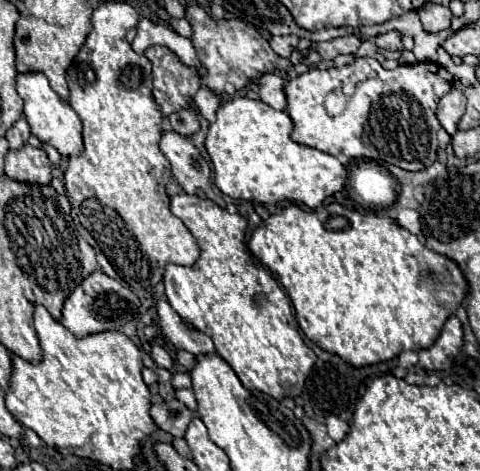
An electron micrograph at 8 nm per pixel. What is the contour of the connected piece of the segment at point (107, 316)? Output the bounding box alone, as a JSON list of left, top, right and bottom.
[63,271,141,337]

